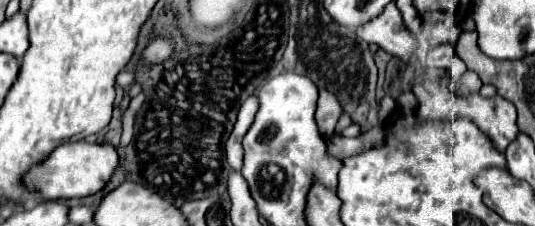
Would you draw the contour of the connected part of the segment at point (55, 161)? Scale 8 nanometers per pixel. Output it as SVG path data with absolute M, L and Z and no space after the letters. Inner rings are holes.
M86 140L66 142L60 144L42 164L34 166L24 180L32 190L38 190L48 200L84 198L100 192L112 180L118 166L120 166L120 156L116 152L116 146L110 142L102 142L102 144L96 142L92 144Z

